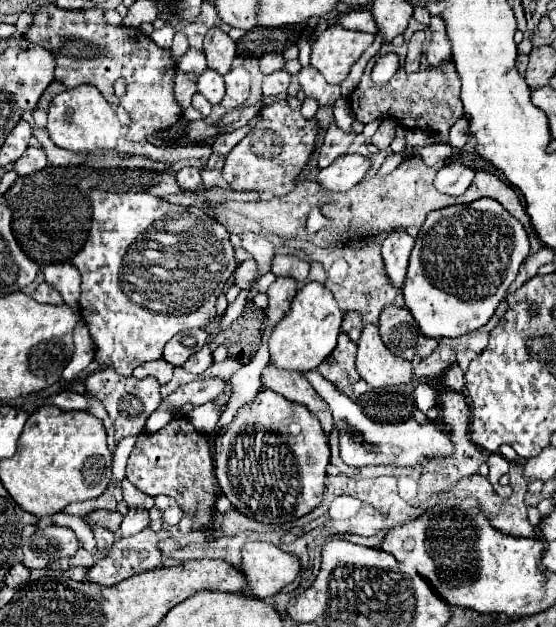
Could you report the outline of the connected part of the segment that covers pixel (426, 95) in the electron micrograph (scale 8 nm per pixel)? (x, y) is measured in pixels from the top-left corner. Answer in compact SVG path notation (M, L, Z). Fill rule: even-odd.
M412 18L412 22L408 24L406 32L404 32L404 44L400 48L396 48L394 44L382 44L380 52L370 58L368 66L366 66L366 72L362 76L362 82L358 84L358 88L348 96L348 102L350 102L350 108L354 112L354 118L360 120L362 124L368 124L370 120L374 118L382 118L382 116L392 116L396 118L404 128L420 128L428 134L434 134L438 136L436 142L448 142L448 132L450 128L456 124L456 120L460 120L464 116L463 105L460 99L461 82L458 80L458 74L456 74L456 66L454 66L454 60L446 60L442 66L434 68L430 66L426 61L425 54L420 62L420 70L414 72L414 74L406 74L404 72L404 58L406 58L406 46L408 46L408 40L410 36L416 31L429 31L429 27L416 22ZM384 54L398 54L400 58L400 68L398 72L392 76L390 82L386 84L376 84L372 82L370 78L370 72L372 72L372 66L376 64L376 60Z

